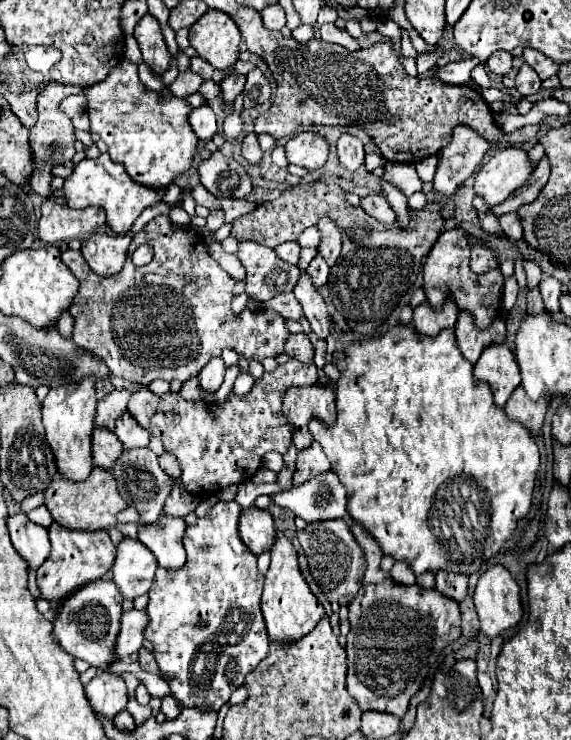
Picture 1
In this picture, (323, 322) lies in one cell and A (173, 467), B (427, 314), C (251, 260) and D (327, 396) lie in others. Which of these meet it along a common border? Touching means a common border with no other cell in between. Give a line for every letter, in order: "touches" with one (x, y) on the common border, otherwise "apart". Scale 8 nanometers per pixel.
A: apart
B: apart
C: touches (297, 280)
D: apart

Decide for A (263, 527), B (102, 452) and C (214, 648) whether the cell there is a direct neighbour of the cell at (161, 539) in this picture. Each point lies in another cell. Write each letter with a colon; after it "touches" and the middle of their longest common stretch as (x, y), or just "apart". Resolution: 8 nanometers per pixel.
A: apart
B: apart
C: touches (184, 552)

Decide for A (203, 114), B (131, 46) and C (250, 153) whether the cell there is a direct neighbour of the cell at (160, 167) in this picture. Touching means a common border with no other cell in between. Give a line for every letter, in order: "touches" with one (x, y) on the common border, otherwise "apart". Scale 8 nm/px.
A: touches (191, 126)
B: touches (131, 61)
C: apart

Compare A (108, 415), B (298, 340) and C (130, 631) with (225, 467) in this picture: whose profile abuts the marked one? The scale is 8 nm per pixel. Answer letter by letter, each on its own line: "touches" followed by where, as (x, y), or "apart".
A: touches (128, 401)
B: touches (300, 361)
C: apart

